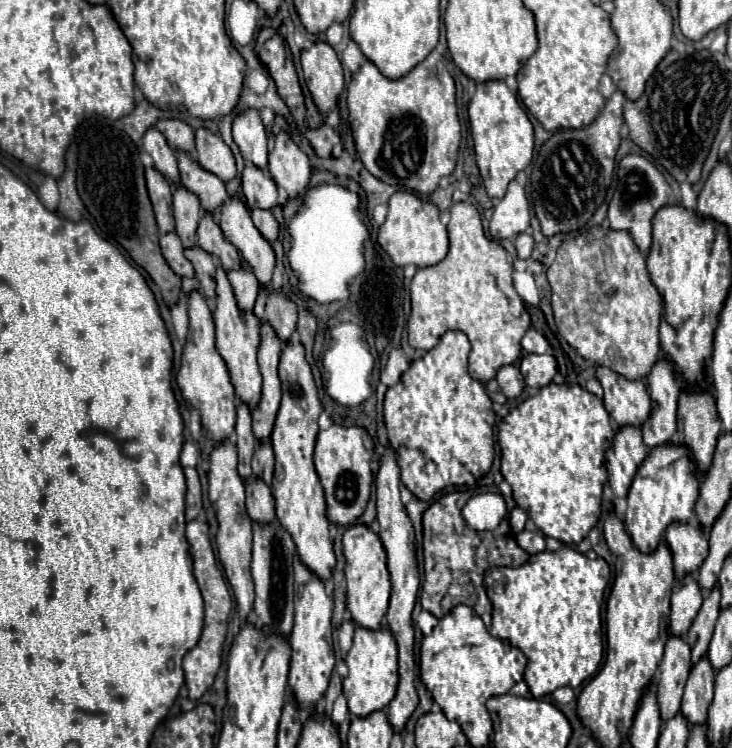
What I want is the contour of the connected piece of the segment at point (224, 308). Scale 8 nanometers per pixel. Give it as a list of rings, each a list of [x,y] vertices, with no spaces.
[[[220,270],[216,272],[216,312],[214,312],[214,322],[216,322],[216,350],[220,352],[220,356],[224,358],[228,370],[230,370],[230,378],[234,384],[234,392],[236,398],[240,402],[244,402],[250,410],[254,410],[260,404],[260,386],[262,386],[262,378],[260,378],[260,370],[256,366],[256,354],[258,354],[258,346],[260,346],[260,324],[258,318],[252,312],[242,312],[236,306],[236,300],[232,298],[232,286],[228,286],[228,278],[226,272]]]

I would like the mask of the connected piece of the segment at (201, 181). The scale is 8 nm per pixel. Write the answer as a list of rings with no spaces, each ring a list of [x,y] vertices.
[[[178,152],[176,158],[178,158],[182,186],[198,196],[202,208],[208,214],[216,214],[216,210],[228,200],[224,182],[214,174],[208,174],[206,170],[202,170],[196,164],[196,160],[190,158],[186,152]]]

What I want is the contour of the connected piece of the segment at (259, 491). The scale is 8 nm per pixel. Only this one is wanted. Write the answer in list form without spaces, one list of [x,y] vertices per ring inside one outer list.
[[[250,478],[246,484],[246,516],[252,524],[270,524],[276,518],[272,492],[256,478]]]

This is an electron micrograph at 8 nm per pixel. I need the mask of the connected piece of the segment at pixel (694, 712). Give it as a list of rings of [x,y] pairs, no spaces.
[[[702,658],[700,666],[694,666],[690,670],[682,696],[682,708],[680,708],[682,716],[694,726],[704,726],[712,694],[714,694],[714,670],[708,664],[708,660]]]

